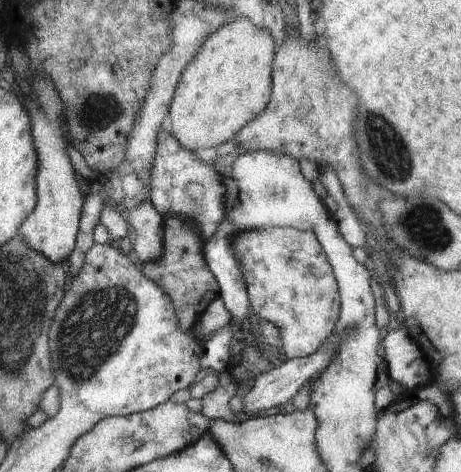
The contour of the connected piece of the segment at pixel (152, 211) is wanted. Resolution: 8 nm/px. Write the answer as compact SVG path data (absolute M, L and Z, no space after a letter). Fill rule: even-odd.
M150 200L124 214L138 234L133 245L138 258L144 263L157 262L163 253L163 216Z

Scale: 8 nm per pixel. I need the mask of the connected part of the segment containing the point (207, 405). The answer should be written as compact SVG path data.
M227 371L220 372L218 375L219 384L216 389L201 398L201 413L212 420L222 419L237 423L237 418L232 414L232 409L230 409L230 399L235 396L234 379Z

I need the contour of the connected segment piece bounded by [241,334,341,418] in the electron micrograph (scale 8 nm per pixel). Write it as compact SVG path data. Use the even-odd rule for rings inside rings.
M339 335L330 336L329 340L324 343L314 354L299 359L288 359L286 362L276 363L273 369L267 373L260 373L252 389L242 399L241 411L246 416L256 417L260 410L272 408L272 406L282 407L288 400L292 400L297 390L312 381L323 368L330 362L331 356L337 351L337 344L341 341Z

